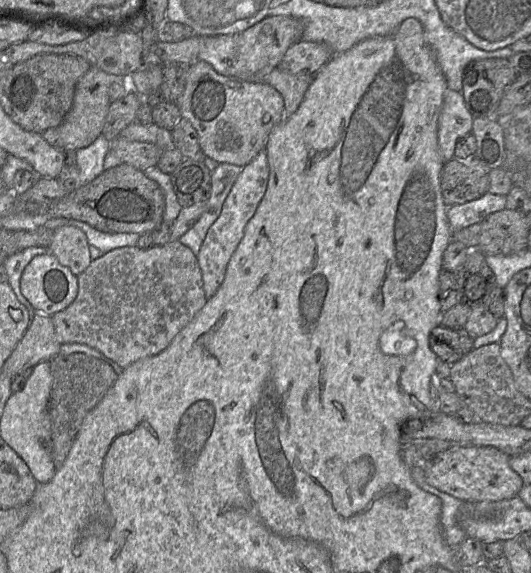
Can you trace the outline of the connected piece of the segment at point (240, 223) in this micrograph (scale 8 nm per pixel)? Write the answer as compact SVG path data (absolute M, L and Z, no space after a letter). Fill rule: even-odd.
M261 150L255 158L243 167L222 206L221 213L208 229L197 256L203 280L203 290L207 299L215 295L224 281L230 257L244 235L244 228L254 215L267 188L269 168L266 150Z

